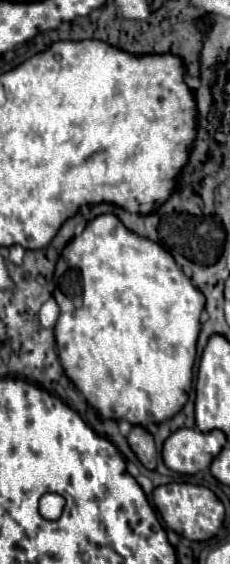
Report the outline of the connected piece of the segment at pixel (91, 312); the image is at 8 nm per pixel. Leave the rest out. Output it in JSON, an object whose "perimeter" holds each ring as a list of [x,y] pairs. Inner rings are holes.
{"perimeter":[[[101,214],[95,220],[91,220],[85,230],[75,236],[61,252],[55,274],[53,274],[53,298],[59,304],[59,320],[55,326],[55,340],[57,340],[57,350],[59,350],[59,360],[65,370],[65,374],[73,380],[73,384],[81,390],[81,394],[87,398],[87,402],[99,412],[101,418],[111,418],[111,420],[127,420],[139,426],[149,426],[149,424],[159,424],[163,420],[169,420],[175,416],[183,404],[187,402],[187,394],[193,386],[193,364],[195,364],[195,344],[199,336],[199,316],[205,306],[205,296],[191,284],[191,280],[183,274],[183,270],[175,264],[173,256],[169,252],[163,252],[159,244],[155,244],[149,238],[143,238],[123,226],[123,222],[115,214]]]}

